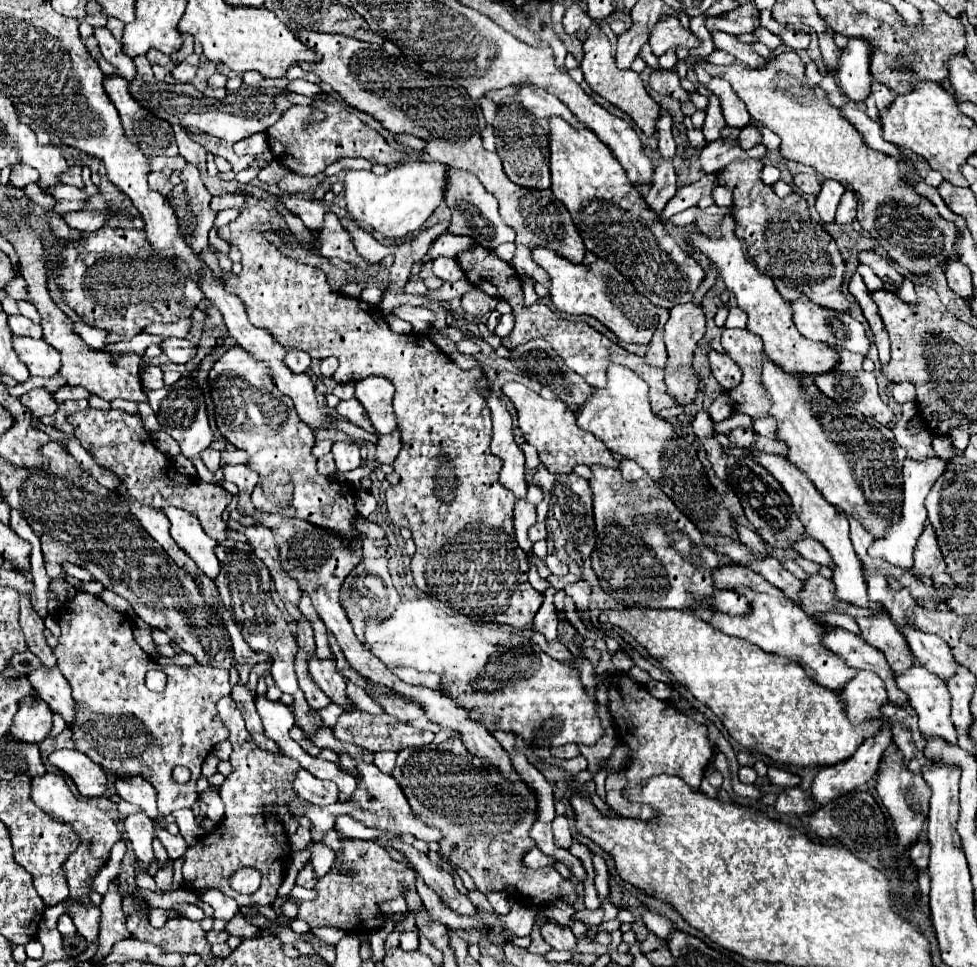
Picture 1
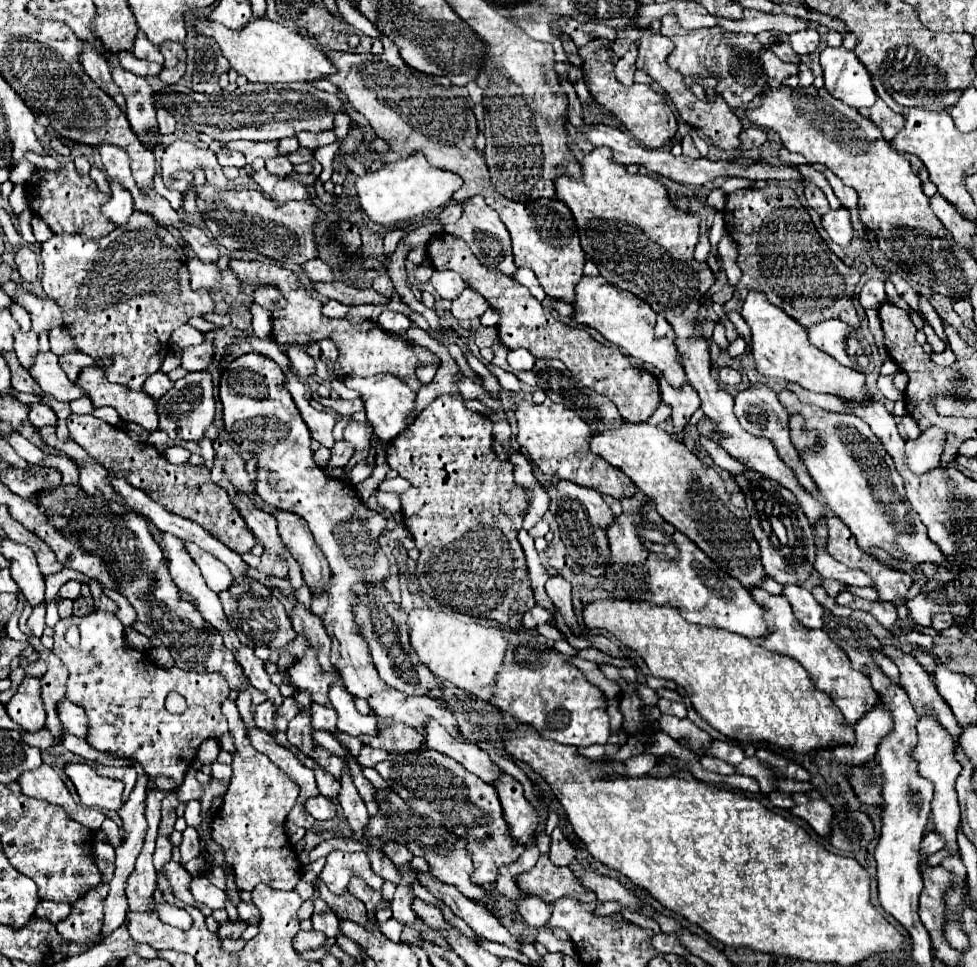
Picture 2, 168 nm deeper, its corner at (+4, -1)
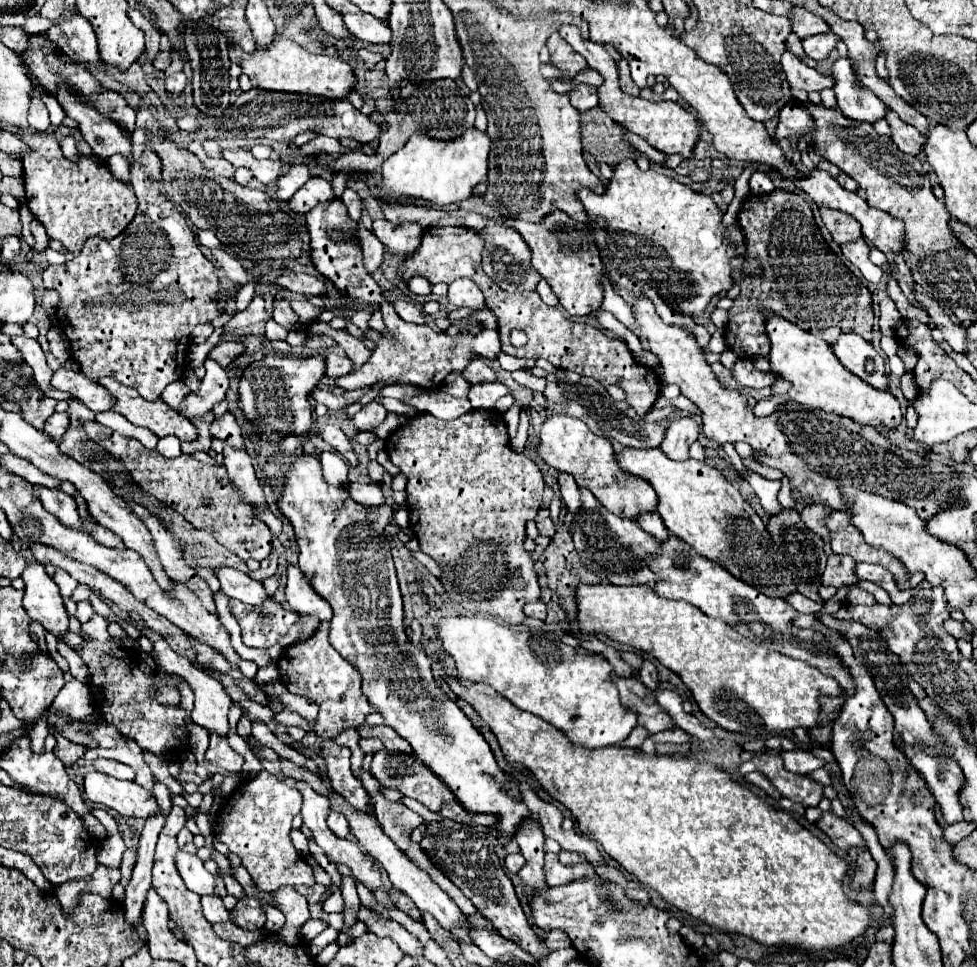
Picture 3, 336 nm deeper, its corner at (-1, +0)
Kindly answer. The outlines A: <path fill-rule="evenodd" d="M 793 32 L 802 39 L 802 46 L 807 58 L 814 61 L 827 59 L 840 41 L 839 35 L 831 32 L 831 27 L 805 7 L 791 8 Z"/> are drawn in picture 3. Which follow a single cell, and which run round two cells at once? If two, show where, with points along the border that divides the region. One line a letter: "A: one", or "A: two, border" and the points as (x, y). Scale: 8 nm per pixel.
A: two, border (830, 32), (811, 34), (802, 40)

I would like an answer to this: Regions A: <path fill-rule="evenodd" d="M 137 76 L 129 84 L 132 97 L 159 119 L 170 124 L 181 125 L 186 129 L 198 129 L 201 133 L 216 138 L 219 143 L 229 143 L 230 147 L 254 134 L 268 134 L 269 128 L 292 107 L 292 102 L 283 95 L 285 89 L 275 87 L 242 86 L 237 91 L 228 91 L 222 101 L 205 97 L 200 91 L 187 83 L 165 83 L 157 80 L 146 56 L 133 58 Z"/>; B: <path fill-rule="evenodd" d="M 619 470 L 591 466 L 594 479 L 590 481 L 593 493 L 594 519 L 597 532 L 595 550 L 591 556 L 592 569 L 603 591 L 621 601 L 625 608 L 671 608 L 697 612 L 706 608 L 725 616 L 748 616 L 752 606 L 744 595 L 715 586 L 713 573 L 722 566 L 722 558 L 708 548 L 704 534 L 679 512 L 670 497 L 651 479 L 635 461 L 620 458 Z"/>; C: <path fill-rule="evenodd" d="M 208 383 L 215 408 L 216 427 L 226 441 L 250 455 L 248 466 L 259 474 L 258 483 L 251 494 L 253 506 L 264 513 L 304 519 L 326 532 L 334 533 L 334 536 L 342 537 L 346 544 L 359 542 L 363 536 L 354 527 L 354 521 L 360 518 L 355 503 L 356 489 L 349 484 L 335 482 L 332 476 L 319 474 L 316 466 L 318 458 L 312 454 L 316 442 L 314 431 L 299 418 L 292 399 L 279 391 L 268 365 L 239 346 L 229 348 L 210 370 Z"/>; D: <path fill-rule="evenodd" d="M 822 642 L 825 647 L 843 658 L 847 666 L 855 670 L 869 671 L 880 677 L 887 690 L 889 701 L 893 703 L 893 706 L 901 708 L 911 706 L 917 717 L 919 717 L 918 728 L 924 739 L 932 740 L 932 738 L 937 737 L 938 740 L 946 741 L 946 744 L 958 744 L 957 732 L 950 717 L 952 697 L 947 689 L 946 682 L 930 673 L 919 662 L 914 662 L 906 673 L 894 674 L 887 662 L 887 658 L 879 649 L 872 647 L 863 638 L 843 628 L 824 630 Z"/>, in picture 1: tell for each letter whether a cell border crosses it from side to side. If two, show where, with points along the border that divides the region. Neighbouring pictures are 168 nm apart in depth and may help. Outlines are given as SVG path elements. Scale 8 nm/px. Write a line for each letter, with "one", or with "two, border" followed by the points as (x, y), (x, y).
A: one
B: one
C: one
D: two, border (894, 674), (893, 679), (896, 685), (908, 697), (910, 705)

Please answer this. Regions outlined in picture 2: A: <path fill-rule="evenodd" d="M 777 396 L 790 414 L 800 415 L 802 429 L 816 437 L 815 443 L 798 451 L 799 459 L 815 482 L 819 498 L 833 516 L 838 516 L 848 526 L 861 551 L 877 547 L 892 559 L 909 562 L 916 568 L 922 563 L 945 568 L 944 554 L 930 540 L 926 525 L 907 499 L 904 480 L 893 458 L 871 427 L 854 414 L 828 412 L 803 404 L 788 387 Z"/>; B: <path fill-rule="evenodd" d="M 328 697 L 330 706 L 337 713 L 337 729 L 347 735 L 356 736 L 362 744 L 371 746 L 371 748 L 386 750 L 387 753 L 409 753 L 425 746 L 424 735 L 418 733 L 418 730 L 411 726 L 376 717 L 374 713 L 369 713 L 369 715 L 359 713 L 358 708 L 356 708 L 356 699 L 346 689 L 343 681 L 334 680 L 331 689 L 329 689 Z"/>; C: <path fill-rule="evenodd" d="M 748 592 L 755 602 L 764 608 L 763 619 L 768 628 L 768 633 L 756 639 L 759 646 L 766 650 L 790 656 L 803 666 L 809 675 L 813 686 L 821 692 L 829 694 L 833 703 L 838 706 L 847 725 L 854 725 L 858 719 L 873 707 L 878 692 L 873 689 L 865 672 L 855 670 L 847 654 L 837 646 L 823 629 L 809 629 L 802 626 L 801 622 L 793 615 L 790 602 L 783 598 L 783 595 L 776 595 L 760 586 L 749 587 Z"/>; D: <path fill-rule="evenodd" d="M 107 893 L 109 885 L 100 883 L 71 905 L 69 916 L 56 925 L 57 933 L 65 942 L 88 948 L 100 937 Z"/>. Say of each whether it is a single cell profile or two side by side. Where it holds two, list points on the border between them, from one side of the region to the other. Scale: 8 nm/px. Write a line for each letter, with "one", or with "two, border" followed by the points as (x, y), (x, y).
A: one
B: two, border (377, 717), (376, 720), (379, 727), (375, 733), (360, 733), (356, 736)
C: one
D: one

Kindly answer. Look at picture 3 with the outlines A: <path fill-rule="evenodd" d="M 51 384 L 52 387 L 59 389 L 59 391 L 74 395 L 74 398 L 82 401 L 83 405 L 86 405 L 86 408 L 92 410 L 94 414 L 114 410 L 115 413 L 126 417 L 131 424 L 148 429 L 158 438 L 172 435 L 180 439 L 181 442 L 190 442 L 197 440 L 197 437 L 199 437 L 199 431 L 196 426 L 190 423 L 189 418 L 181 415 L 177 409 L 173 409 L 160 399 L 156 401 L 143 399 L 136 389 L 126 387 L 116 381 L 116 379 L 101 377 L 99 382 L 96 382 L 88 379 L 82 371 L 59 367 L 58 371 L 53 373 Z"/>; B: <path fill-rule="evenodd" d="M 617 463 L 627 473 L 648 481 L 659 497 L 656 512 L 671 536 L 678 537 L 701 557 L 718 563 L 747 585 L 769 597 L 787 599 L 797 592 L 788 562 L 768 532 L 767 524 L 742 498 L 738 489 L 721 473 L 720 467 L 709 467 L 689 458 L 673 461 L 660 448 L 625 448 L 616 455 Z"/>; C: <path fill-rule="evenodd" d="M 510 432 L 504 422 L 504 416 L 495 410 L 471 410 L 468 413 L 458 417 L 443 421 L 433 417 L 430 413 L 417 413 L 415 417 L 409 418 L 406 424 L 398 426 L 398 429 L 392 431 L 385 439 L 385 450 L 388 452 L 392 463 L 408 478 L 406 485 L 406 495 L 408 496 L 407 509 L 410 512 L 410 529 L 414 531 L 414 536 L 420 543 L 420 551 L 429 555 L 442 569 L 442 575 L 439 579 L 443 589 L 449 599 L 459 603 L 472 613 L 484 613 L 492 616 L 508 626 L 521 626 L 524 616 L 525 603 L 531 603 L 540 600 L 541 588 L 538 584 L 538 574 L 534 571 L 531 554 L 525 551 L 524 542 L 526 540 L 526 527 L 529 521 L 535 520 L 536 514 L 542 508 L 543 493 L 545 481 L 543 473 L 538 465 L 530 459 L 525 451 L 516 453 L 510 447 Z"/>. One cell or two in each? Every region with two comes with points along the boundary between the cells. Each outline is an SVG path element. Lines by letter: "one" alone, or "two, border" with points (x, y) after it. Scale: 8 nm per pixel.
A: two, border (99, 381), (114, 397), (113, 409)
B: one
C: one

